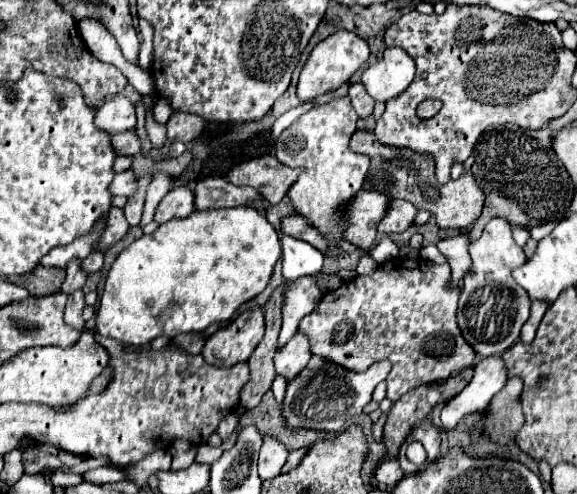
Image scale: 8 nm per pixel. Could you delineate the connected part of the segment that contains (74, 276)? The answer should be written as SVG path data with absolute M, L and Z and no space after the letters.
M70 260L66 272L68 272L68 276L66 276L64 284L62 284L62 292L70 294L74 290L80 290L86 284L88 274L82 270L82 260Z

